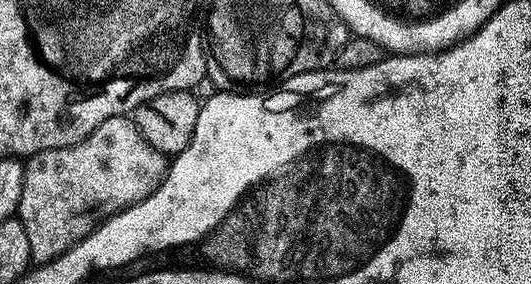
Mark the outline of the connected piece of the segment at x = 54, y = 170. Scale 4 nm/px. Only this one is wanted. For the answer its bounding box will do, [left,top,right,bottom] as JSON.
[18,115,168,265]

